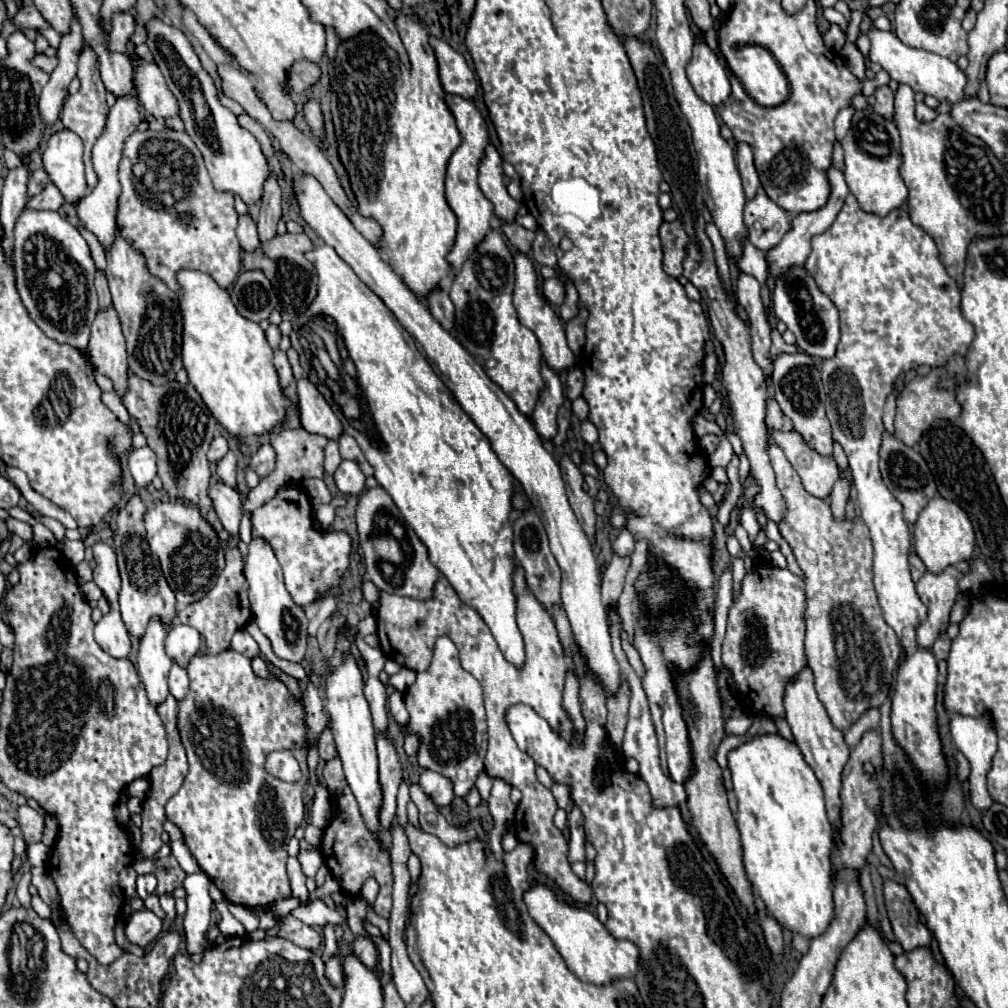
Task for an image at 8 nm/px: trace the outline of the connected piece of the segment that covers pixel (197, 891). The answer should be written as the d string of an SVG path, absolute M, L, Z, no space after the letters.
M194 873L184 879L186 889L186 915L184 915L184 935L186 935L186 949L188 955L198 963L202 959L204 949L208 947L208 925L212 913L212 897L208 893L210 879L206 873Z

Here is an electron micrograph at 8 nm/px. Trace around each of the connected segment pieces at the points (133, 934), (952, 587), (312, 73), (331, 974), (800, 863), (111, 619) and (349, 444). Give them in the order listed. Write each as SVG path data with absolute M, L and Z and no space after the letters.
M150 909L134 911L126 925L126 937L130 939L130 943L136 943L140 947L148 947L160 935L160 931L162 923Z
M948 567L942 573L926 573L918 583L916 591L922 603L928 607L928 619L916 629L918 645L932 649L934 641L946 633L950 625L950 609L958 595L958 581L962 573L956 567Z
M294 63L290 77L288 77L288 89L294 93L304 93L306 89L310 89L312 85L316 85L320 81L320 67L314 63Z
M332 955L326 961L326 975L328 975L328 979L332 979L332 983L336 987L340 987L344 983L344 969L342 969L342 961L338 955Z
M760 735L750 743L740 745L730 751L728 765L732 771L734 793L738 799L736 823L742 835L744 847L744 867L748 881L758 889L768 913L788 931L802 937L814 939L822 935L834 919L834 899L832 899L832 827L824 809L822 785L814 771L804 761L796 743L786 741L780 735Z
M110 609L94 629L96 643L112 657L128 657L130 653L130 635L120 619L118 609Z
M342 433L340 439L338 439L338 445L340 445L340 455L342 455L342 459L352 459L352 461L356 461L356 463L360 465L360 469L364 471L364 475L374 475L372 465L366 461L362 449L358 447L358 443L356 443L356 439L354 439L352 435Z

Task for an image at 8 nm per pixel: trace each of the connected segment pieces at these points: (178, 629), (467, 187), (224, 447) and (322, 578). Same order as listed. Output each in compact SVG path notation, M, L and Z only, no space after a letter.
M174 625L166 639L166 655L178 663L180 667L186 667L188 661L200 651L202 639L200 633L194 627L188 625Z
M446 93L446 105L452 111L456 125L458 125L458 131L462 135L462 145L450 157L448 173L446 173L446 199L448 199L448 205L452 207L452 211L456 213L456 219L458 219L458 235L456 235L454 249L448 253L448 261L452 263L454 269L460 269L464 259L468 259L468 255L472 253L472 247L476 247L476 243L480 243L480 239L484 239L484 235L488 233L490 217L494 213L492 203L488 203L488 199L484 197L484 193L478 187L478 165L484 157L484 151L490 143L490 137L486 131L484 115L478 111L478 107L474 105L472 99Z
M216 433L212 439L212 445L210 445L210 451L208 451L208 461L218 463L226 453L228 453L228 443L220 433Z
M296 485L280 489L272 501L254 511L252 535L272 545L284 571L286 589L300 607L310 605L320 593L336 587L350 563L352 539L346 533L324 533L316 529L312 523L312 505L306 493Z

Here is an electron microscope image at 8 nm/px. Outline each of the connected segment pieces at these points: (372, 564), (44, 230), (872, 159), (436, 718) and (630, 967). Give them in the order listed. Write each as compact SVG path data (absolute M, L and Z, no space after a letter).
M382 487L366 489L360 493L356 505L356 521L366 563L366 579L386 593L406 595L412 599L430 599L440 573L436 567L432 567L432 563L428 563L428 551L424 551L424 545L420 539L416 539L416 533L412 527L408 527L406 519L392 503L392 497Z
M26 207L14 225L14 267L18 277L18 293L36 325L58 343L68 343L80 351L86 351L92 319L98 311L98 295L94 289L96 267L88 243L78 229L70 225L58 211L36 211Z
M870 107L858 109L852 117L852 127L842 141L842 149L848 189L864 211L884 217L906 201L908 189L900 179L900 137L892 121L876 115L874 111L870 111Z
M448 637L436 641L430 667L416 673L416 681L406 689L404 703L410 713L406 733L420 739L418 763L424 769L440 771L454 783L456 797L468 795L478 775L484 771L486 755L486 711L482 701L482 685L462 669L458 649Z
M538 883L524 893L530 917L552 939L554 947L564 957L568 969L582 981L594 985L608 985L616 979L634 979L638 971L638 947L632 941L612 937L606 927L586 909L562 903L546 885Z

